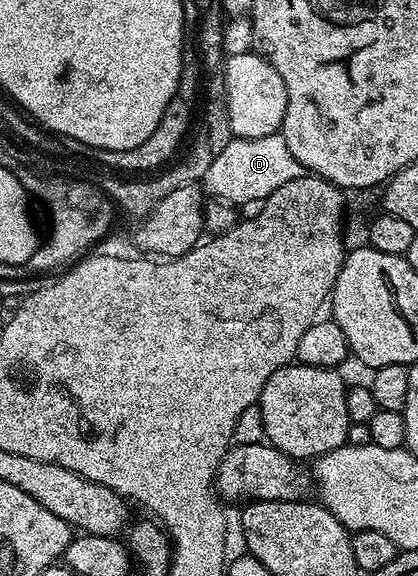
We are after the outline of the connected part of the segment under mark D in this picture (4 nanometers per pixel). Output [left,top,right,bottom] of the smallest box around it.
[201,134,304,206]

